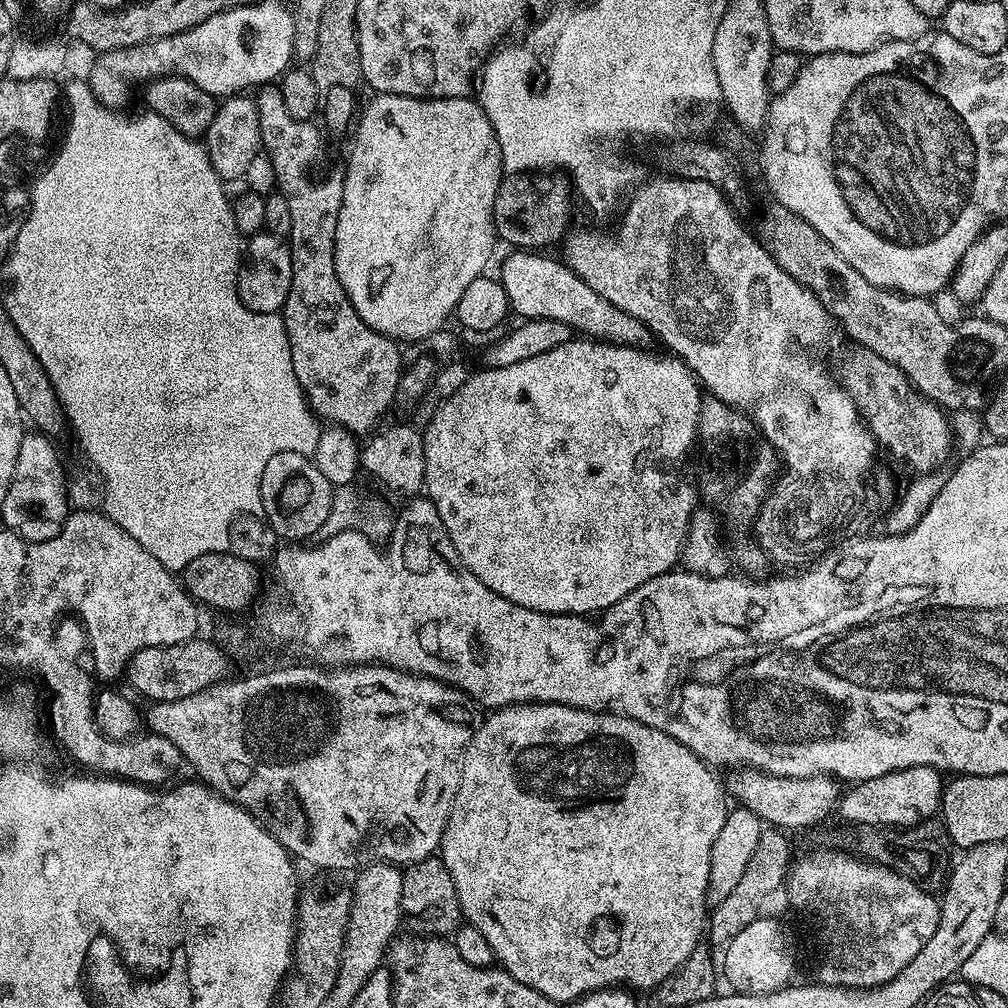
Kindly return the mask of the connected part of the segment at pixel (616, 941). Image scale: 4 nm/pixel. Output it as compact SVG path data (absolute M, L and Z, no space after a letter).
M531 702L511 704L509 708L495 709L485 716L488 717L485 720L483 717L472 741L464 749L460 785L452 799L452 809L438 849L439 859L443 860L446 870L450 870L450 878L454 878L463 919L473 924L485 936L486 942L490 942L490 950L499 967L518 982L553 1000L557 1006L571 1005L579 996L597 992L599 988L623 986L629 990L654 990L690 958L695 948L701 947L709 907L706 890L710 882L710 850L714 850L714 838L718 838L718 830L722 830L722 822L726 822L730 811L725 785L721 781L719 784L717 773L689 748L682 746L682 742L625 716L587 712L565 704Z

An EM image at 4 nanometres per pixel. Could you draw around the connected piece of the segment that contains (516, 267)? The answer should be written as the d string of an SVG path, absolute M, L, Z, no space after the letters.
M536 250L510 252L500 268L498 279L508 299L508 307L515 315L517 312L524 320L554 318L572 329L573 333L609 344L647 345L647 340L650 340L648 327L590 290L590 286L586 286L586 282L582 282L582 278L578 278L563 259L542 256L546 254Z

